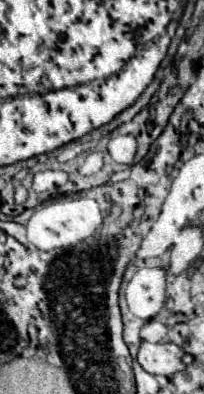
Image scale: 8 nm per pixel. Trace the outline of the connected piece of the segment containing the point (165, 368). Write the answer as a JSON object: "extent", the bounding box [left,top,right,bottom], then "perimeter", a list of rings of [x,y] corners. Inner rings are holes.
{"extent":[138,341,186,377],"perimeter":[[[144,341],[138,351],[138,363],[144,371],[152,375],[172,377],[178,371],[184,371],[186,365],[182,363],[184,351],[174,343],[148,343]]]}

